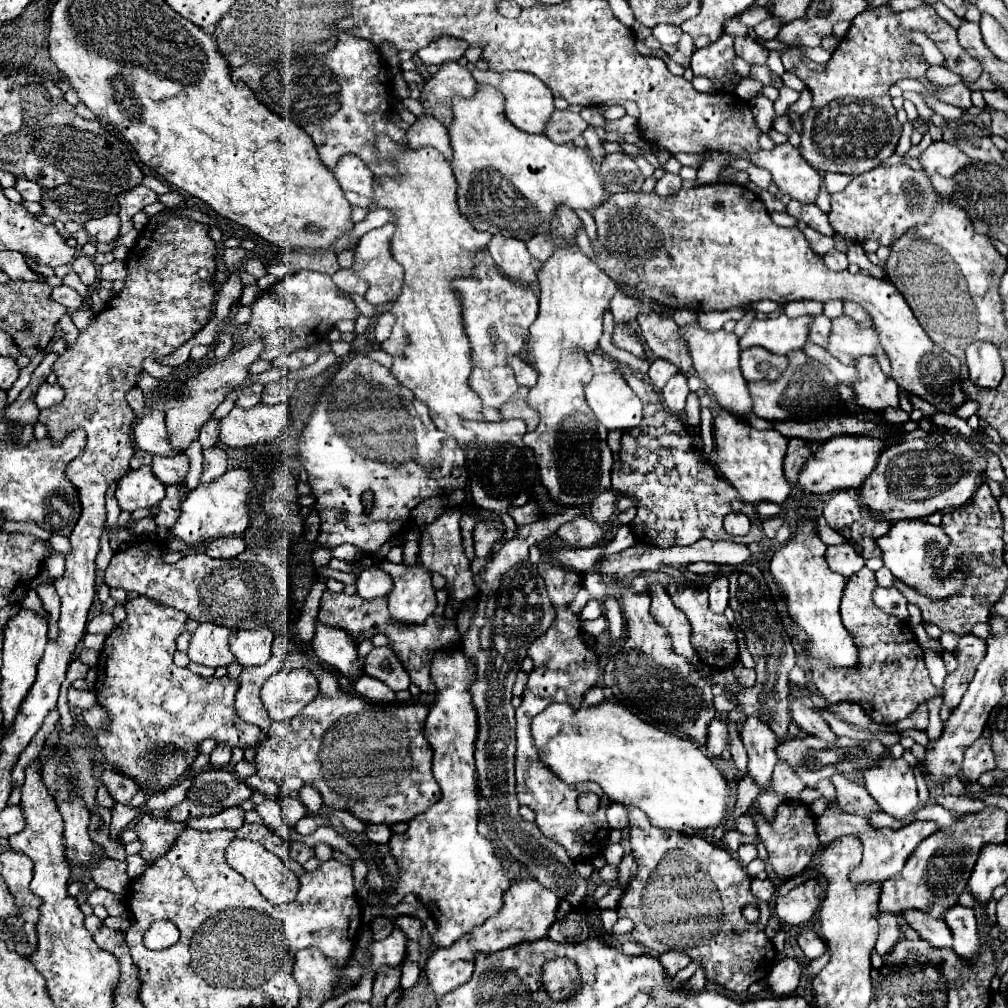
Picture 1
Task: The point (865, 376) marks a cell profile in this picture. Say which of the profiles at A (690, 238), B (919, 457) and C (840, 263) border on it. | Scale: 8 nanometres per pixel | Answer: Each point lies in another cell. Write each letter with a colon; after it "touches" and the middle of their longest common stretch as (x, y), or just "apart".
A: touches (895, 380)
B: apart
C: apart

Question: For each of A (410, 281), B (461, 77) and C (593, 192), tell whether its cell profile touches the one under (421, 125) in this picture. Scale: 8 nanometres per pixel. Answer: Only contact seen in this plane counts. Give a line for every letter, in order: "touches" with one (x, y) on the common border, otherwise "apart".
A: touches (428, 146)
B: touches (436, 118)
C: touches (449, 142)

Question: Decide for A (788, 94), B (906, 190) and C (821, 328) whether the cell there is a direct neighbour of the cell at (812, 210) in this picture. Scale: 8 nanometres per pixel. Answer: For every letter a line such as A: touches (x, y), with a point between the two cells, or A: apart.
A: apart
B: touches (830, 224)
C: apart

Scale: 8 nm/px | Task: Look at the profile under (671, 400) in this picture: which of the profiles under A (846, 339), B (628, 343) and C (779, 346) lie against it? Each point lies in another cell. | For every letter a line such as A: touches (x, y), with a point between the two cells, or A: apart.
A: apart
B: apart
C: apart

